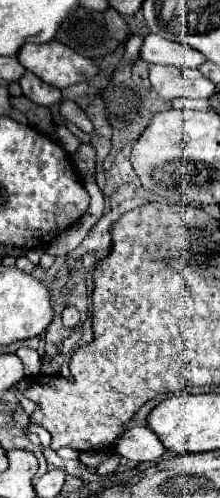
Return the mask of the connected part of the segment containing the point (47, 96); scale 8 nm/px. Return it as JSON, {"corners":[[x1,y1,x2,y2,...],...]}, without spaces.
{"corners":[[29,71,19,79,19,83,21,83,23,95,29,97,31,101,35,101,37,105,49,107,49,105,61,101,61,89,55,89,55,87,47,85,45,81,41,81,39,77,35,77]]}

